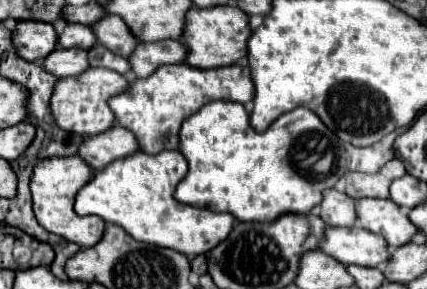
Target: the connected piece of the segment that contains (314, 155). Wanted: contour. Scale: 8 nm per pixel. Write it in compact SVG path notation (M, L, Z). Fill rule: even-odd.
M212 101L190 115L180 129L180 153L188 161L188 175L176 187L174 197L188 205L232 213L238 221L274 221L286 213L310 213L322 201L322 193L346 173L348 159L344 143L306 107L278 117L268 131L258 133L250 125L250 115L242 103Z

